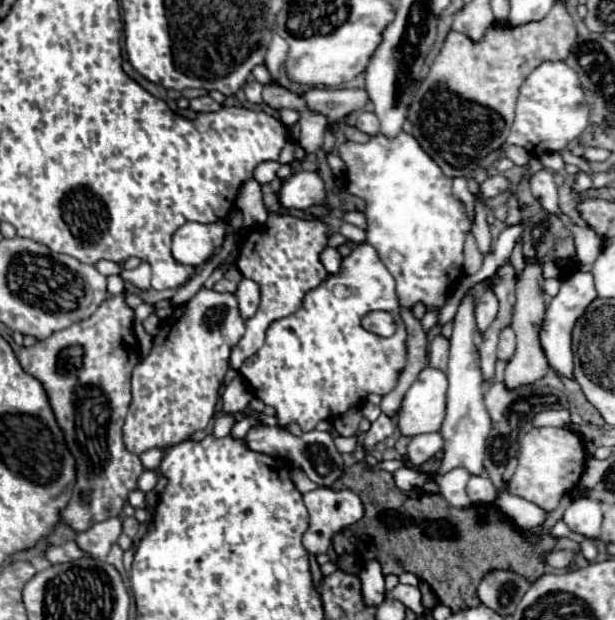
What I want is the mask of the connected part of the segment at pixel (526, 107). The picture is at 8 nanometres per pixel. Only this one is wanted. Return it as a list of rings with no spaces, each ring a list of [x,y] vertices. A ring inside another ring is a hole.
[[[545,62],[525,80],[517,100],[517,116],[511,126],[509,144],[523,146],[529,154],[541,156],[545,152],[559,152],[575,140],[589,124],[589,108],[577,74],[565,62]],[[541,144],[545,146],[525,146]]]

